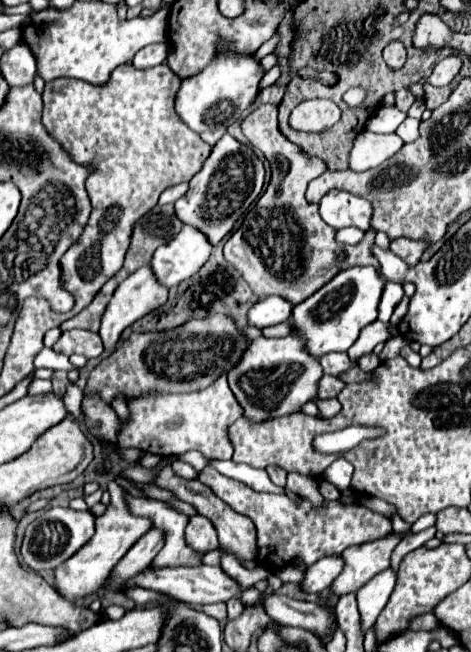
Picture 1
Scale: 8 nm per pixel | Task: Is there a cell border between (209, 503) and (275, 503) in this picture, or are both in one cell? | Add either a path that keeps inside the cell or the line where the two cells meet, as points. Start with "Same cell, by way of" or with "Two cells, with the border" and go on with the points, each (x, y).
Two cells, with the border (198, 478), (205, 486), (212, 490), (212, 493), (215, 493), (215, 496), (221, 498), (227, 506), (253, 521), (257, 531), (256, 561)

